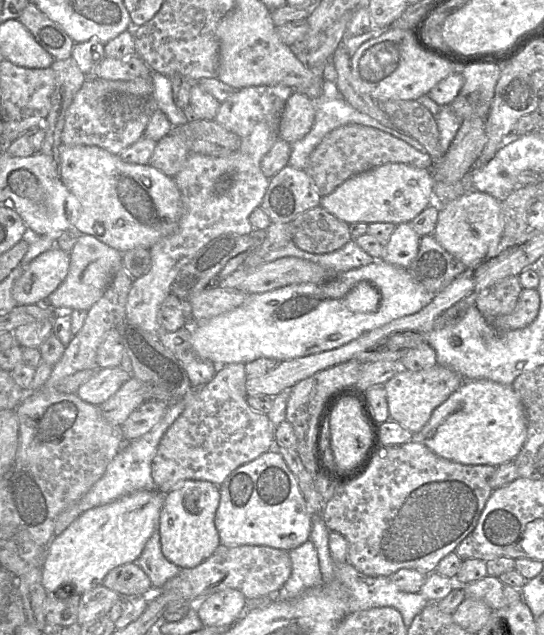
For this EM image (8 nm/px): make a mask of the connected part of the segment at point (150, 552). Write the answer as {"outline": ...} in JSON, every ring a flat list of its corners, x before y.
{"outline":[[159,528,147,541,136,563,151,580,154,591,159,591,168,580,181,571,163,555]]}

